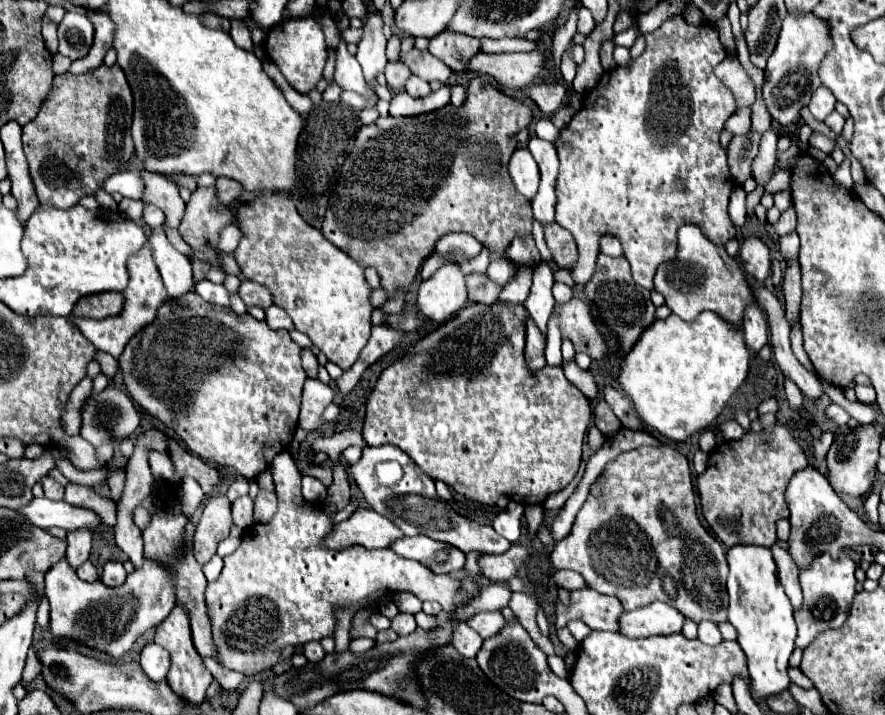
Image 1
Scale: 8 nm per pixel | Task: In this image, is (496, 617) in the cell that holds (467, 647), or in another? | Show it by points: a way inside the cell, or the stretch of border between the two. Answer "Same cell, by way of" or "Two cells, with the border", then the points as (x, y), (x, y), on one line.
Two cells, with the border (465, 621), (472, 629), (474, 629), (474, 631), (476, 631), (476, 633), (478, 633), (478, 635), (480, 635), (480, 637), (482, 637), (483, 640)

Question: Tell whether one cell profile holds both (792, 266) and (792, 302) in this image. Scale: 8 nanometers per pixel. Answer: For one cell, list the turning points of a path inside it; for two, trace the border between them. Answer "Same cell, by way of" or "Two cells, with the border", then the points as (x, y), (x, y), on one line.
Same cell, by way of (789, 284)

